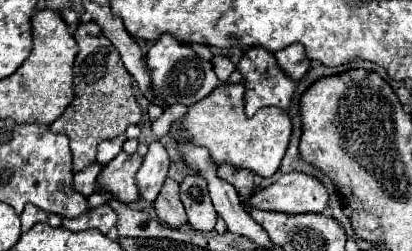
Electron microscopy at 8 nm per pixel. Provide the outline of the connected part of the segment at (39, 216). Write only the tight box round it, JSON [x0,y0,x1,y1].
[20,204,62,232]

